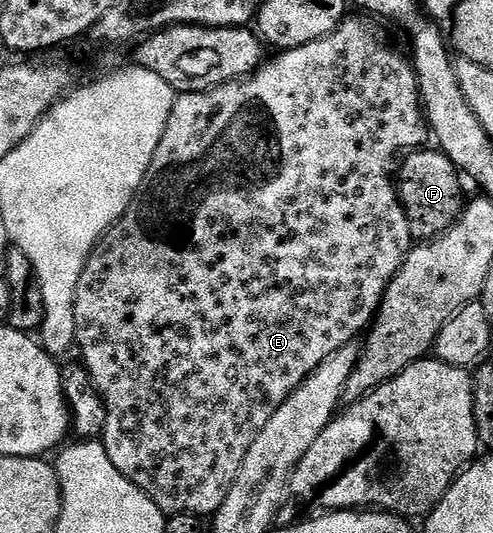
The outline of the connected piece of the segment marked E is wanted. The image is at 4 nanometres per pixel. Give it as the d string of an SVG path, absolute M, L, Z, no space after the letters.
M346 17L341 20L340 25L334 31L327 33L327 37L319 37L319 41L292 47L290 51L281 51L274 54L277 55L274 59L273 56L266 58L265 62L252 75L244 79L239 79L234 83L222 83L219 87L212 87L210 91L190 91L178 94L174 98L169 120L163 129L163 137L151 157L151 165L147 165L147 173L143 177L143 181L133 191L133 200L127 205L127 209L122 213L120 219L102 235L93 252L89 254L83 273L79 277L79 285L75 293L75 317L73 318L75 333L73 338L76 350L81 350L80 362L89 372L89 376L93 378L93 388L99 392L101 400L105 403L105 424L101 430L99 441L107 449L107 457L111 457L111 465L115 465L115 469L119 469L119 473L123 473L123 477L127 477L127 481L131 481L139 489L143 489L143 493L147 493L147 497L151 497L151 501L155 501L155 505L159 505L159 509L170 516L186 514L212 517L216 515L217 510L221 507L221 502L225 500L225 492L228 491L233 478L237 476L237 470L251 445L251 441L261 432L263 425L273 416L275 409L287 399L290 392L294 391L318 364L326 360L331 353L346 348L357 334L360 336L366 330L367 325L372 324L377 308L381 306L381 299L385 296L385 290L389 288L393 274L400 269L401 262L405 259L405 252L411 246L409 226L405 220L405 211L402 210L397 197L396 188L391 185L377 187L377 179L384 177L385 170L388 169L389 162L393 158L396 160L402 153L420 148L424 144L421 142L424 141L425 135L427 139L427 127L423 122L421 93L417 89L417 75L413 71L412 62L406 56L404 59L399 52L392 51L385 44L385 39L377 32L377 27L373 24L376 22L372 18L361 18L365 19Z

